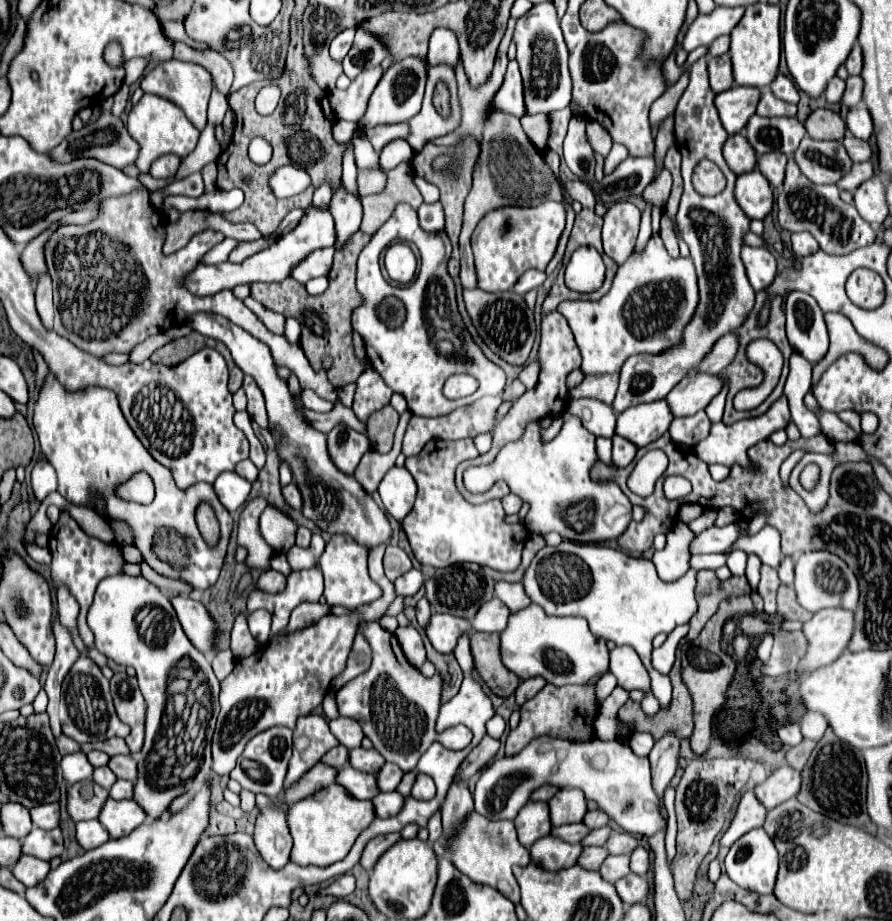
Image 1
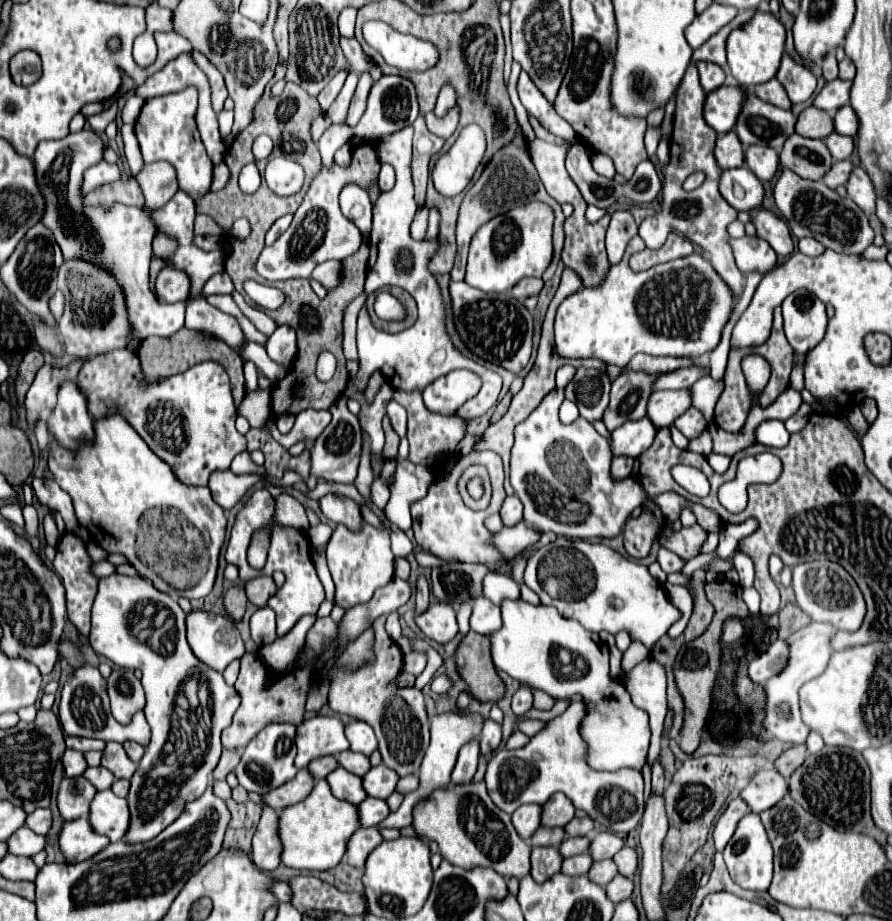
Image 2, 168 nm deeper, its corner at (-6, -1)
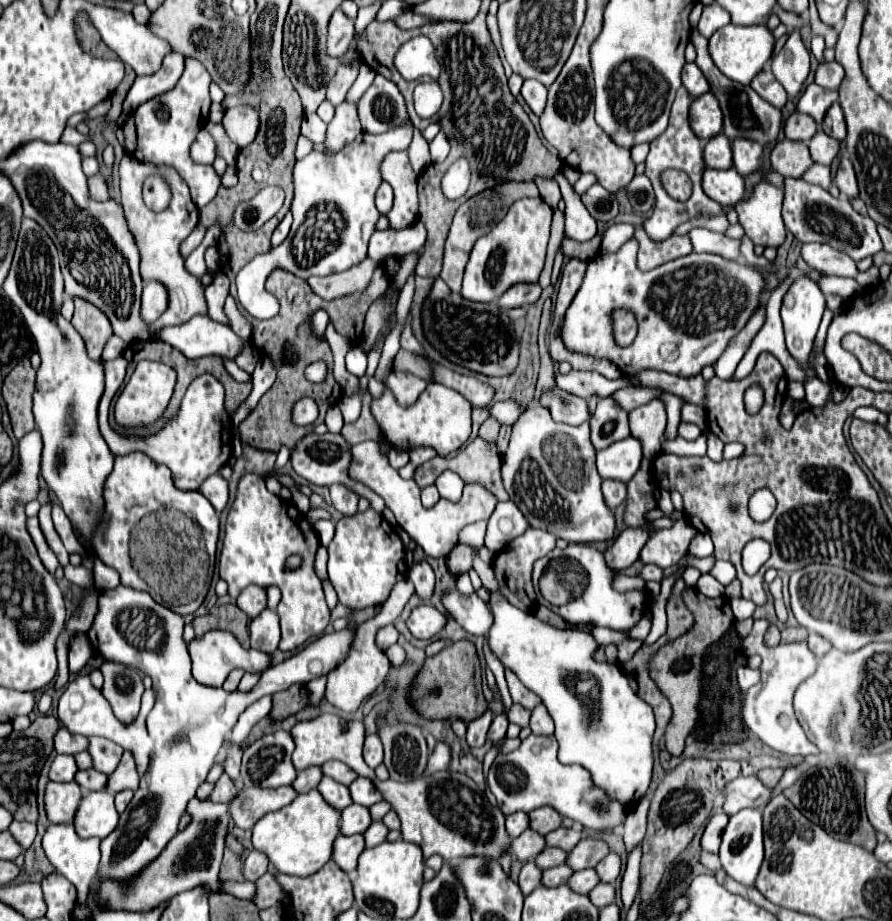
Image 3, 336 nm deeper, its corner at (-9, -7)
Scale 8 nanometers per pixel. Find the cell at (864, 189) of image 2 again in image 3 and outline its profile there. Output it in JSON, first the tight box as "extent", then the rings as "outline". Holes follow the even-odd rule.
{"extent":[834,157,858,199],"outline":[[[840,157],[840,165],[836,169],[834,183],[850,199],[858,197],[858,183],[856,183],[856,175],[854,175],[854,169],[852,169],[852,163],[850,163],[848,157]]]}

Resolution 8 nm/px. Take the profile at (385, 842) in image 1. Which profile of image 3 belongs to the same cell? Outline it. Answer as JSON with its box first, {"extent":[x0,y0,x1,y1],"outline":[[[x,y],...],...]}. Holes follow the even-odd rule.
{"extent":[332,835,364,873],"outline":[[[338,835],[332,847],[334,847],[332,859],[338,863],[338,867],[344,869],[346,873],[354,873],[354,867],[358,863],[358,855],[364,851],[362,835],[352,835],[352,837]]]}

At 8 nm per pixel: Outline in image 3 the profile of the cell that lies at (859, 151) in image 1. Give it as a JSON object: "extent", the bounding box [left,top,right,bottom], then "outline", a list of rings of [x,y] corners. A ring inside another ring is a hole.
{"extent":[808,127,840,165],"outline":[[[820,127],[816,131],[816,135],[810,139],[808,143],[808,149],[810,149],[810,157],[814,163],[822,163],[822,165],[830,165],[832,159],[836,157],[838,149],[840,149],[840,143],[836,139],[830,139]]]}

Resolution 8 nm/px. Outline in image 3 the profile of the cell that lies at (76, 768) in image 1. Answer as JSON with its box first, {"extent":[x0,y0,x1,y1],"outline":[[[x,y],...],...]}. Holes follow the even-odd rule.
{"extent":[48,755,78,783],"outline":[[[56,755],[52,761],[48,777],[50,777],[50,781],[64,783],[64,781],[72,781],[76,771],[78,771],[78,767],[76,767],[72,755]]]}

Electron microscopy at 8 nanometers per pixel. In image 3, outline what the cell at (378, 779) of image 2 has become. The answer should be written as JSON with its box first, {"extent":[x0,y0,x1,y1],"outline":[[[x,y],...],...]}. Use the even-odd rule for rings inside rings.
{"extent":[348,777,382,807],"outline":[[[362,777],[354,779],[348,789],[350,789],[352,801],[358,803],[358,805],[370,807],[370,805],[382,801],[382,795],[378,795],[378,791],[374,791],[374,785],[368,779],[362,779]]]}

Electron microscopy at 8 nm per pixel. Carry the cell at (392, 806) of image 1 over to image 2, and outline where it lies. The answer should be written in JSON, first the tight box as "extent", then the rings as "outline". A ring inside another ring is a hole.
{"extent":[357,797,391,827],"outline":[[[367,797],[367,801],[363,801],[363,805],[357,805],[357,809],[359,809],[361,827],[379,825],[391,813],[389,807],[387,807],[387,801],[371,799],[371,797]]]}

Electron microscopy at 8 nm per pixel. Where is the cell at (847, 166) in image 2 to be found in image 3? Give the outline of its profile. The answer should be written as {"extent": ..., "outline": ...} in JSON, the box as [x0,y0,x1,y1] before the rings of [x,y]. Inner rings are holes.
{"extent":[800,163,832,189],"outline":[[[814,163],[814,167],[808,167],[800,179],[806,181],[806,183],[814,183],[814,185],[828,189],[830,183],[832,183],[832,173],[830,173],[830,167]]]}

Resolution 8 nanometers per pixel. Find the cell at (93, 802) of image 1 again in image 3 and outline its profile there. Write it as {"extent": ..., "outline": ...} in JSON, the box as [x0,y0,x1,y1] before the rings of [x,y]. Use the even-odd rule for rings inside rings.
{"extent":[44,783,82,823],"outline":[[[48,783],[44,793],[44,811],[50,823],[70,823],[78,809],[78,799],[82,799],[78,783]]]}

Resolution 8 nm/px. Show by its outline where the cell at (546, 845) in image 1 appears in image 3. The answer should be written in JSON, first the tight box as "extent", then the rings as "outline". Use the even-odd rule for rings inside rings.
{"extent":[518,861,542,897],"outline":[[[528,861],[522,867],[520,877],[518,877],[518,885],[520,885],[520,891],[524,897],[530,895],[530,891],[534,891],[540,885],[540,875],[542,875],[542,871],[538,867],[534,867],[534,861]]]}

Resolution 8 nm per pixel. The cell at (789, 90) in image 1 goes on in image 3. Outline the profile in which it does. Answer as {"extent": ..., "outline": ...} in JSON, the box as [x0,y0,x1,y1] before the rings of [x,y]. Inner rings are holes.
{"extent":[772,29,810,97],"outline":[[[798,29],[788,35],[784,49],[772,59],[772,73],[790,97],[796,97],[802,91],[810,73],[810,53],[804,47]]]}

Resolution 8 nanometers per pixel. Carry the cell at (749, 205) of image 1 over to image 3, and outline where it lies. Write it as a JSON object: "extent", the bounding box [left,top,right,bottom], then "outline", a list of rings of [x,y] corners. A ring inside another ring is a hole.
{"extent":[702,169,744,207],"outline":[[[706,169],[702,173],[702,189],[710,199],[728,207],[744,199],[744,179],[734,169]]]}

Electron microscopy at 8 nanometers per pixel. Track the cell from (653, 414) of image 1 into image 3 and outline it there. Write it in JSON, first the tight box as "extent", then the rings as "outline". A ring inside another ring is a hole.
{"extent":[596,437,642,481],"outline":[[[626,437],[596,453],[596,467],[602,479],[630,481],[642,461],[642,445],[634,437]]]}

